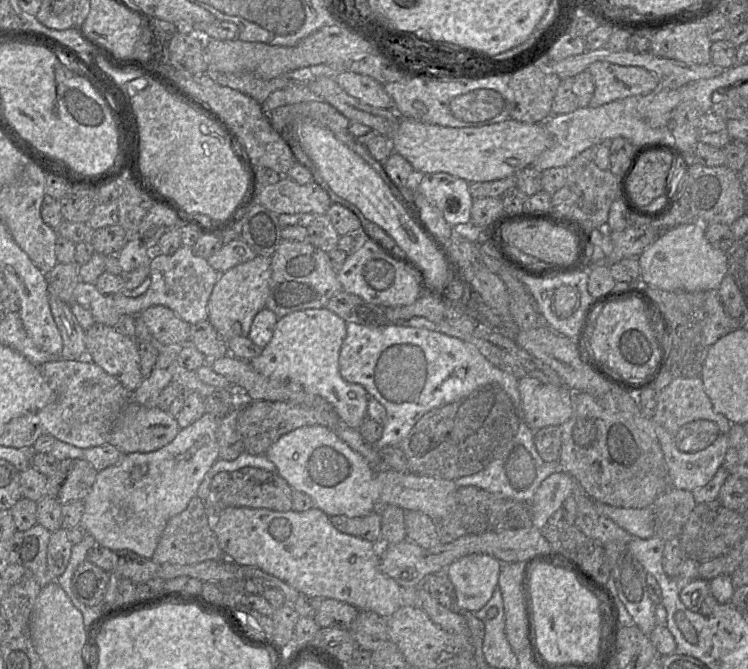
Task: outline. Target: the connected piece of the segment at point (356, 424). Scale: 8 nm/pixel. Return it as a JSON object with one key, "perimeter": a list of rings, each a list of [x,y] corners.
{"perimeter":[[[326,307],[295,311],[278,319],[272,339],[261,355],[247,362],[255,371],[270,379],[297,382],[307,392],[323,397],[333,406],[343,426],[358,429],[367,417],[369,395],[362,385],[347,382],[340,375],[339,355],[346,334],[346,322]]]}

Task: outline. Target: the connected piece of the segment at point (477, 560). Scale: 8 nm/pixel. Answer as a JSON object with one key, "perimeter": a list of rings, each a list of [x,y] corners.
{"perimeter":[[[488,554],[464,556],[450,564],[445,574],[453,586],[457,609],[475,613],[492,598],[502,563]]]}

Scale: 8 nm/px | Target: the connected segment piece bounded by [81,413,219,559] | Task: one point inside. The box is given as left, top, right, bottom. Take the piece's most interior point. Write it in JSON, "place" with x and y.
{"place":[131,502]}

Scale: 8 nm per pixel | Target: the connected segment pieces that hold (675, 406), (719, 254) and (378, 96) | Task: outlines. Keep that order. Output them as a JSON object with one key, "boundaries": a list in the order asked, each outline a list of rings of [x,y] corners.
{"boundaries":[[[[701,377],[674,378],[659,393],[652,422],[671,487],[688,491],[703,487],[723,465],[729,446],[731,422],[715,411]]],[[[700,222],[680,224],[661,234],[638,257],[641,284],[665,291],[706,291],[718,289],[729,274],[728,254],[714,248],[706,239]]],[[[342,72],[335,77],[337,84],[350,96],[376,108],[394,109],[394,102],[382,84],[366,75]]]]}

